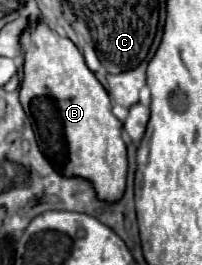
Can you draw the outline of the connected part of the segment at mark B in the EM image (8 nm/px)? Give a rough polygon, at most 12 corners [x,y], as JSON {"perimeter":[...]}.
{"perimeter":[[43,17],[21,31],[39,149],[97,197],[125,191],[111,99]]}

